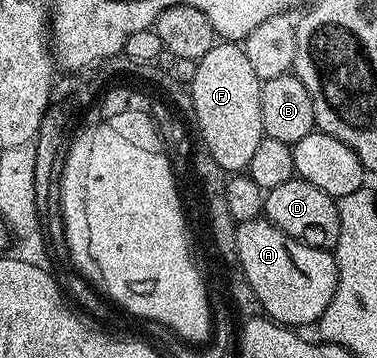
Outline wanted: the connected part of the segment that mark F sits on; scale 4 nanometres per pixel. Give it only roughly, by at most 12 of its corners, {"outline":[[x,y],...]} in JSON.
{"outline":[[219,41],[188,83],[201,145],[245,171],[264,137],[262,79]]}

